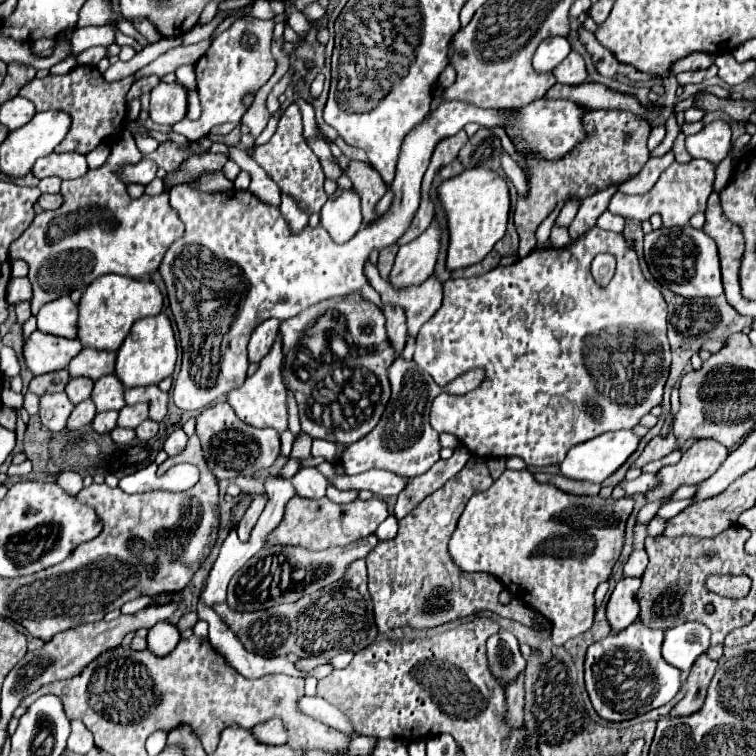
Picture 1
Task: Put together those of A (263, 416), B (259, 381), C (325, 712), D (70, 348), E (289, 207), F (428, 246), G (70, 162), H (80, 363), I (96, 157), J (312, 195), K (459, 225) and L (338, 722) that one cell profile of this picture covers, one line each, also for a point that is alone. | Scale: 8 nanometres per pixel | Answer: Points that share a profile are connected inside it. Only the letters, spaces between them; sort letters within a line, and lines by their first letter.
A B
C L
D
E
F
G
H
I
J
K

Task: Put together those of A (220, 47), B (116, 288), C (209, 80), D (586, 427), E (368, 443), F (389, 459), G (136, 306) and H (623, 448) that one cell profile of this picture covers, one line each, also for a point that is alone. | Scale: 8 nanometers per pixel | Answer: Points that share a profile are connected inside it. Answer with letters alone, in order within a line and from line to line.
A C
B G
D
E F
H

